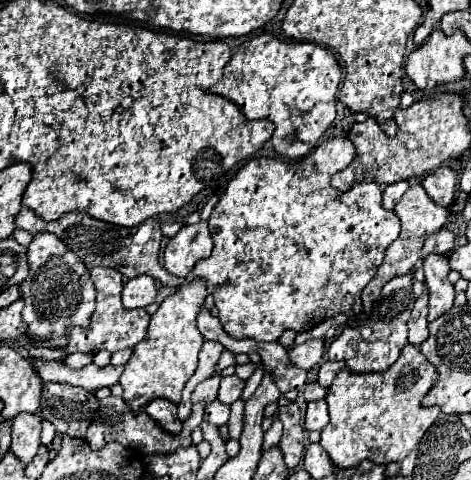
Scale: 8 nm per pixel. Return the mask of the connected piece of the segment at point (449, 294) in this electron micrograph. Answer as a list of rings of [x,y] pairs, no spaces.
[[[430,253],[428,257],[424,257],[422,269],[426,275],[426,287],[430,295],[428,321],[434,321],[454,305],[454,285],[448,281],[448,257],[440,253]]]

